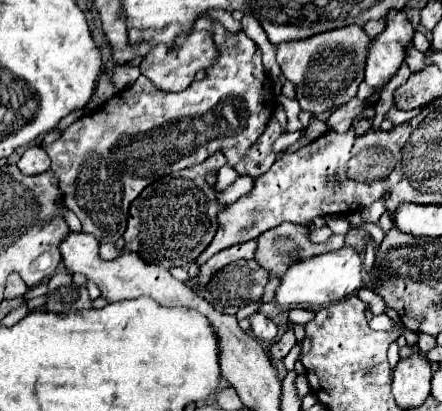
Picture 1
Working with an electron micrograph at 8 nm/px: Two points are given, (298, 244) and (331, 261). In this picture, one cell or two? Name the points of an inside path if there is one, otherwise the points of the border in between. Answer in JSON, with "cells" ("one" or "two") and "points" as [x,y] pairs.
{"cells":"two","points":[[279,277],[286,273],[286,270],[295,260],[300,261],[305,260],[307,257],[319,256],[332,250],[339,250],[345,245]]}

